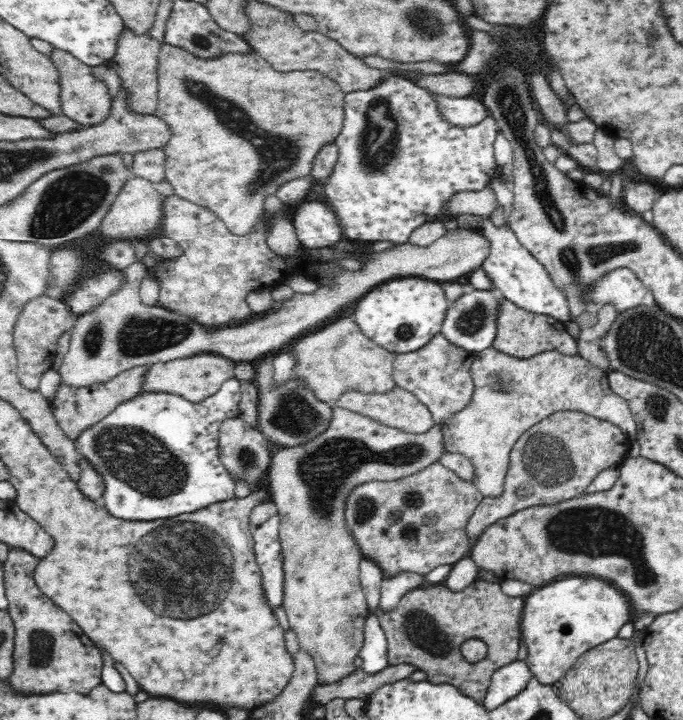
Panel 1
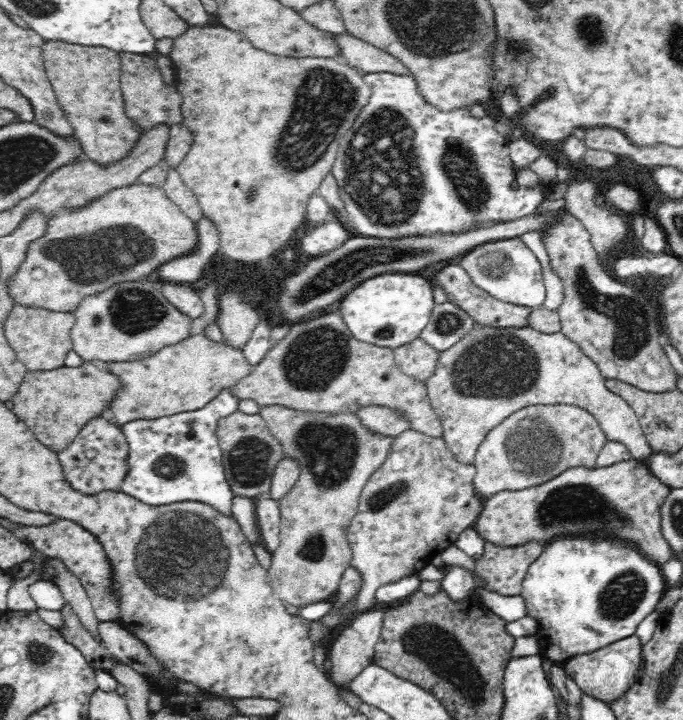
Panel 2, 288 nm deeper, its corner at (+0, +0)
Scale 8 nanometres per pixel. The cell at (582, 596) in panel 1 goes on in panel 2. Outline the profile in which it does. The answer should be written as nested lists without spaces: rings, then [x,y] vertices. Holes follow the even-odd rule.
[[[558,536],[544,544],[542,554],[532,562],[522,584],[522,598],[526,612],[538,622],[538,638],[542,658],[554,660],[554,664],[568,662],[572,656],[592,654],[604,646],[612,646],[624,638],[636,636],[640,622],[656,612],[664,598],[666,578],[658,562],[652,562],[634,542],[626,542],[614,536]]]

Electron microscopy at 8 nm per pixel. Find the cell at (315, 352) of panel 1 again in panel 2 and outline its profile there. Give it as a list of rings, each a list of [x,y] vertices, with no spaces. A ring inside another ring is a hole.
[[[338,314],[292,324],[290,332],[270,348],[252,372],[230,386],[230,394],[238,400],[254,400],[258,406],[286,406],[314,414],[358,414],[366,406],[388,406],[410,422],[410,430],[444,436],[426,384],[398,368],[392,348],[354,338]]]

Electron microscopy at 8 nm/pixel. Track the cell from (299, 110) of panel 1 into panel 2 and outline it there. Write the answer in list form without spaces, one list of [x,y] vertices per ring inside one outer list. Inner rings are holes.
[[[196,26],[196,28],[190,28],[184,36],[174,40],[174,48],[170,52],[170,58],[176,66],[176,76],[178,76],[176,88],[184,96],[184,104],[182,104],[182,116],[184,118],[182,118],[182,122],[186,126],[190,126],[192,140],[194,140],[188,156],[176,166],[176,170],[178,170],[180,178],[184,180],[184,184],[198,198],[200,208],[204,212],[204,218],[210,218],[216,224],[216,228],[220,230],[220,252],[218,254],[222,254],[230,260],[238,260],[238,262],[268,262],[268,258],[274,252],[278,252],[280,248],[284,248],[288,244],[288,240],[294,238],[296,230],[306,222],[308,204],[318,194],[318,188],[328,178],[328,174],[334,166],[338,142],[354,126],[354,122],[360,116],[360,112],[364,110],[364,106],[368,106],[372,90],[370,90],[368,82],[364,82],[364,74],[360,74],[354,66],[346,64],[344,60],[276,56],[276,54],[270,54],[266,50],[252,46],[252,42],[244,34],[230,30],[228,26]]]

